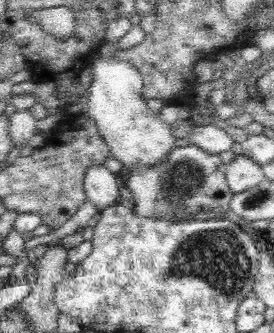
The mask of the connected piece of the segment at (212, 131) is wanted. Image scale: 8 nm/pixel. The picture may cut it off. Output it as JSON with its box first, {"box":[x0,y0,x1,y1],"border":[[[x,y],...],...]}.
{"box":[185,124,235,155],"border":[[[214,124],[194,125],[185,137],[192,145],[196,145],[212,155],[230,151],[235,143],[230,134]]]}

